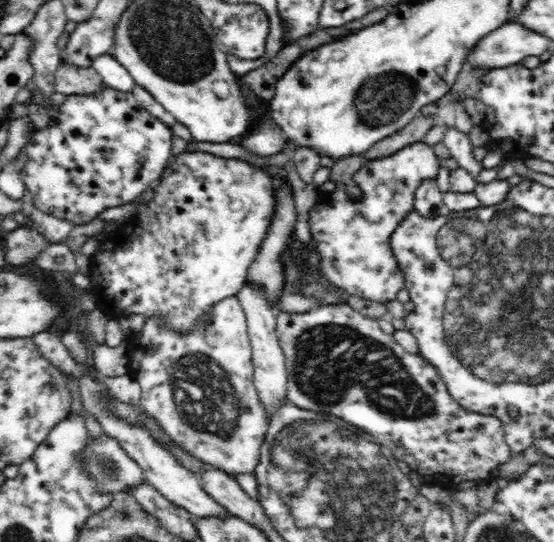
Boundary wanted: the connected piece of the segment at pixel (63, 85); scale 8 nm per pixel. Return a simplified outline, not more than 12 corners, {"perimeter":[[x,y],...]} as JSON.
{"perimeter":[[62,62],[54,77],[55,92],[92,94],[104,81],[92,66]]}

